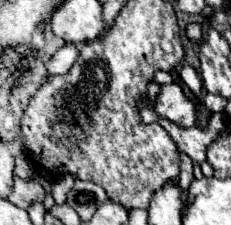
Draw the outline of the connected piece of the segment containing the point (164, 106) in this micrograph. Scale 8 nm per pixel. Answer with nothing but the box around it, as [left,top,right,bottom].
[156,84,196,128]

